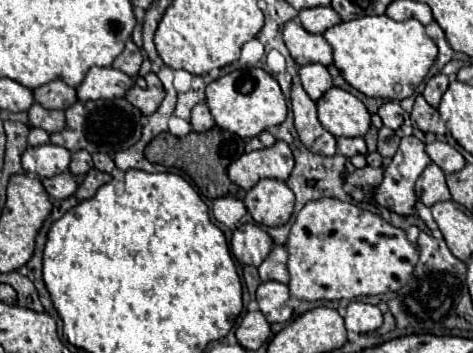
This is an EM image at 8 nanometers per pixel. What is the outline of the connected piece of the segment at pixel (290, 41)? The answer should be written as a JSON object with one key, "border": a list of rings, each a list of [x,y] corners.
{"border":[[[290,20],[284,24],[284,42],[298,66],[318,62],[328,66],[332,62],[332,48],[320,34],[312,34],[302,24]]]}

